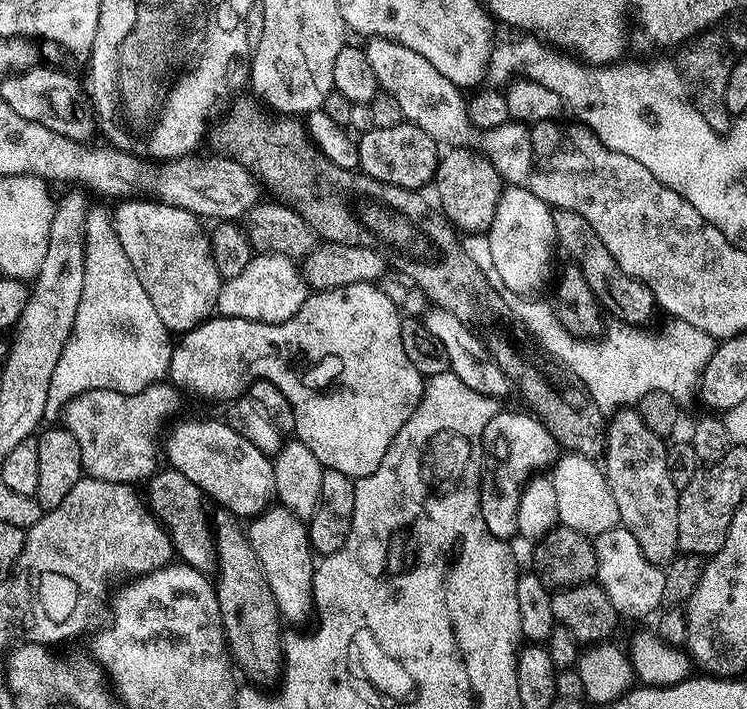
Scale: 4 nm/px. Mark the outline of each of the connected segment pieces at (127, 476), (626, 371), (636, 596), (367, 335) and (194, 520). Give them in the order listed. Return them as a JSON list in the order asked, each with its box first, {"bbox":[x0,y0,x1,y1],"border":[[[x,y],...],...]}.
[{"bbox":[62,382,178,486],"border":[[[161,382],[151,384],[149,388],[136,392],[133,396],[124,396],[120,392],[110,392],[98,388],[84,392],[81,396],[75,396],[64,409],[62,420],[68,431],[74,434],[74,438],[78,438],[78,450],[82,450],[85,473],[106,482],[118,482],[133,486],[139,485],[139,480],[141,482],[147,481],[158,468],[156,465],[158,436],[156,440],[156,434],[164,419],[175,410],[176,395],[178,392],[175,387]]]},{"bbox":[503,292,717,414],"border":[[[504,292],[503,298],[505,303],[516,303],[510,308],[513,317],[525,316],[524,320],[532,329],[533,338],[540,340],[539,347],[580,379],[584,391],[605,414],[611,414],[617,408],[639,405],[642,397],[650,394],[650,390],[662,390],[678,401],[687,401],[687,396],[691,392],[693,395],[699,385],[700,375],[704,372],[706,362],[710,362],[717,345],[710,334],[683,322],[673,323],[669,336],[647,336],[644,330],[628,326],[623,329],[624,336],[612,336],[602,344],[592,344],[596,342],[577,338],[567,332],[549,309],[547,312],[531,304],[531,299],[517,299],[512,292]]]},{"bbox":[594,526,666,620],"border":[[[623,526],[598,534],[594,543],[598,558],[595,583],[606,590],[606,598],[610,598],[610,606],[614,606],[617,617],[629,616],[632,620],[640,620],[652,611],[655,613],[662,605],[662,590],[666,590],[664,568],[642,554],[642,546],[638,546],[634,534]]]},{"bbox":[167,284,425,478],"border":[[[351,284],[350,286],[338,286],[334,290],[325,292],[313,291],[306,298],[302,310],[298,310],[298,314],[294,314],[294,318],[281,324],[263,324],[246,318],[230,318],[216,314],[199,324],[194,330],[183,333],[175,341],[167,379],[177,389],[185,388],[186,391],[193,392],[194,395],[201,396],[204,400],[224,400],[223,402],[231,402],[245,395],[249,384],[253,384],[255,380],[274,382],[274,386],[278,386],[278,390],[282,390],[282,394],[286,394],[286,402],[290,402],[290,406],[294,406],[295,439],[310,446],[314,458],[318,458],[318,462],[325,470],[338,470],[338,474],[346,474],[353,478],[369,476],[374,474],[374,470],[378,470],[382,458],[386,458],[386,450],[390,450],[391,444],[396,440],[396,435],[402,430],[402,426],[406,426],[406,422],[420,407],[420,400],[424,397],[425,377],[421,376],[418,370],[414,370],[410,358],[406,358],[406,350],[402,350],[401,319],[400,309],[394,306],[394,302],[390,302],[390,298],[386,298],[383,287],[376,284]]]},{"bbox":[146,467,216,574],"border":[[[169,467],[157,471],[147,481],[146,487],[148,487],[146,504],[151,514],[164,528],[166,535],[172,540],[173,553],[190,567],[205,574],[211,573],[216,566],[216,550],[213,533],[210,531],[209,525],[208,528],[205,525],[206,497],[200,487],[194,482],[190,482],[190,478],[186,478],[186,474],[175,472]]]}]

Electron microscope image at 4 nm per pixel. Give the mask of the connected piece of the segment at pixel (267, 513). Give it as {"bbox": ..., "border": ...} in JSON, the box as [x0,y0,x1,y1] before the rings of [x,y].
{"bbox":[246,506,314,621],"border":[[[269,506],[259,516],[251,517],[249,524],[252,525],[247,525],[246,528],[248,541],[250,546],[254,546],[254,554],[258,554],[262,574],[266,574],[270,594],[274,594],[274,602],[281,617],[285,621],[302,620],[307,615],[309,617],[313,609],[314,552],[308,542],[307,523],[294,515],[289,508]]]}

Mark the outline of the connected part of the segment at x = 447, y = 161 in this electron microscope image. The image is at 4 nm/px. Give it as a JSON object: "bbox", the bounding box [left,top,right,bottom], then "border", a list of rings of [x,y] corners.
{"bbox":[434,146,506,233],"border":[[[452,146],[445,152],[448,153],[439,157],[434,177],[434,189],[440,195],[439,207],[443,215],[461,233],[487,233],[488,227],[494,222],[494,210],[498,210],[500,196],[506,187],[502,174],[483,152],[471,146]]]}

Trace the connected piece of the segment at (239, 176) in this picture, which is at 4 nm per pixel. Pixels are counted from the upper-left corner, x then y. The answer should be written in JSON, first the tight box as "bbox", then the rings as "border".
{"bbox":[155,155,262,222],"border":[[[231,155],[208,156],[205,160],[181,158],[165,165],[164,176],[156,180],[155,195],[163,203],[173,204],[195,216],[207,218],[212,222],[239,221],[247,217],[261,203],[262,184],[252,172],[244,168]]]}

